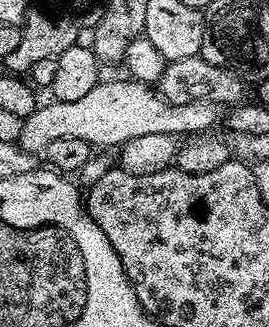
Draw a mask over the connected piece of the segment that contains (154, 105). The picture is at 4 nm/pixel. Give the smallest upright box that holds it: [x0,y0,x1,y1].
[18,79,222,154]

